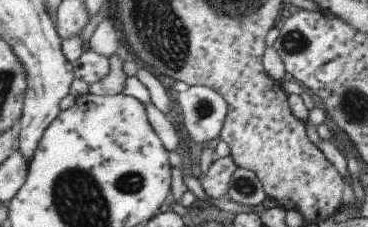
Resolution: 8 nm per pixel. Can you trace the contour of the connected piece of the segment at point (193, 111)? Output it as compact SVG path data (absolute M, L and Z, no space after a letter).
M191 85L186 91L173 94L173 97L182 110L183 124L193 143L208 144L220 138L228 115L228 100L220 92L205 85Z

